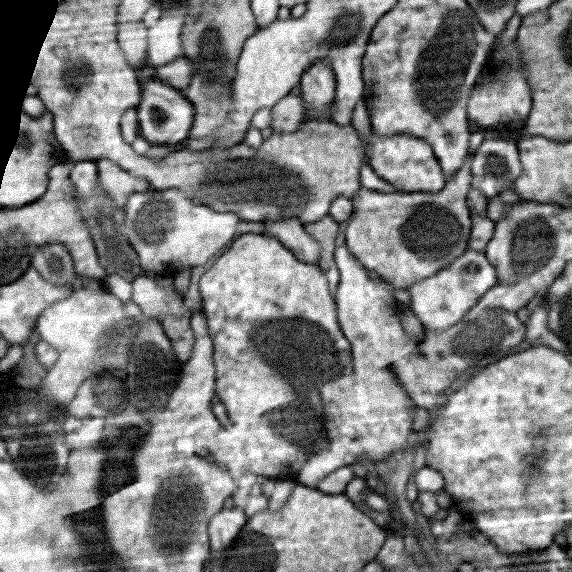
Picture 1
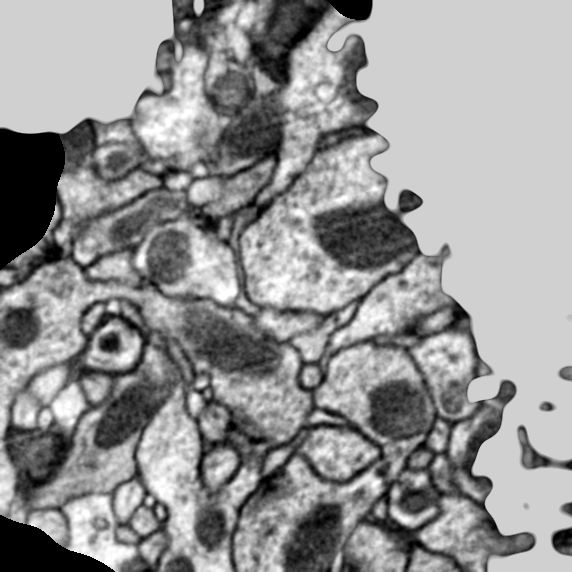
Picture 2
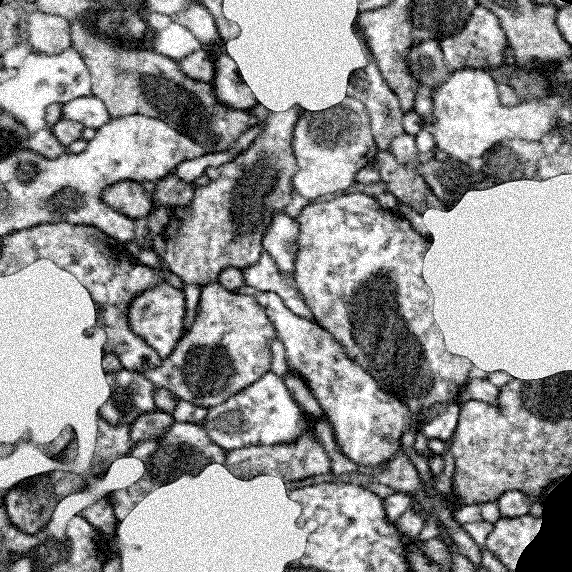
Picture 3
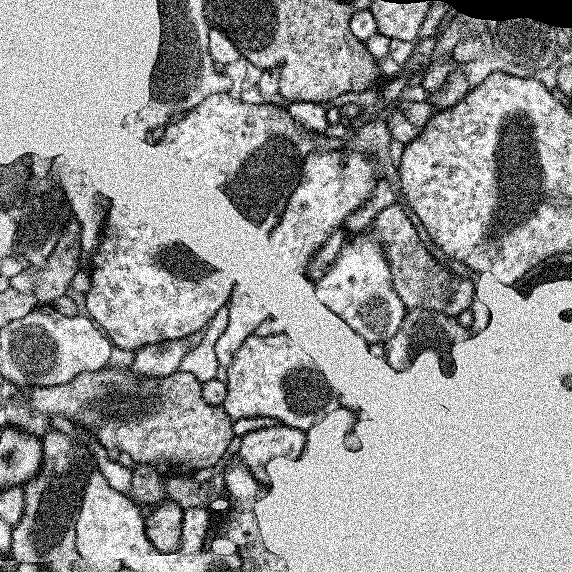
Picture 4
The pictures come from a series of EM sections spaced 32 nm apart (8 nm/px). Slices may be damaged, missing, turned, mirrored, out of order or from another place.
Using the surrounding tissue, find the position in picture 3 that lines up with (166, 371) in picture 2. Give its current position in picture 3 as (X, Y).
(220, 136)

